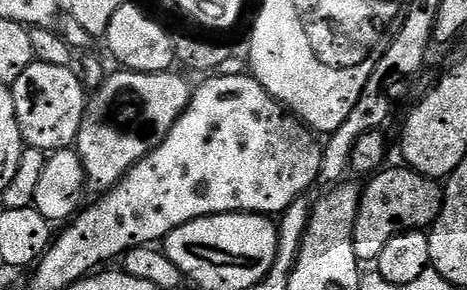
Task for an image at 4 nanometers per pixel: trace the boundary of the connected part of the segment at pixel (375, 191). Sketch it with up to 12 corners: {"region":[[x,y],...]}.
{"region":[[406,166],[366,181],[353,250],[378,261],[399,232],[434,224],[441,188]]}

